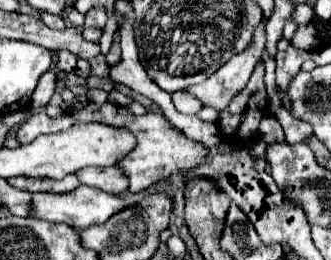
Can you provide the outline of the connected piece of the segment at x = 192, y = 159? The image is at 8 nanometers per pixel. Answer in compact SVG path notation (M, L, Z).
M89 102L87 108L79 108L79 110L73 110L73 112L63 112L57 118L51 118L47 112L39 110L39 112L31 114L31 118L25 122L25 126L19 128L21 144L31 142L33 138L37 138L41 134L51 134L51 132L71 128L75 122L107 122L107 124L113 124L115 128L129 128L129 132L133 132L133 136L137 138L135 148L117 162L117 166L121 168L121 172L129 180L129 192L141 192L145 188L149 188L151 184L167 178L173 172L181 172L181 170L189 172L189 170L197 168L199 164L203 164L209 156L207 146L203 146L201 142L193 142L187 136L183 136L177 128L173 128L169 122L165 122L163 116L151 114L151 112L143 114L143 116L133 116L123 106L117 108L117 104L109 104L109 102L105 102L105 104Z

